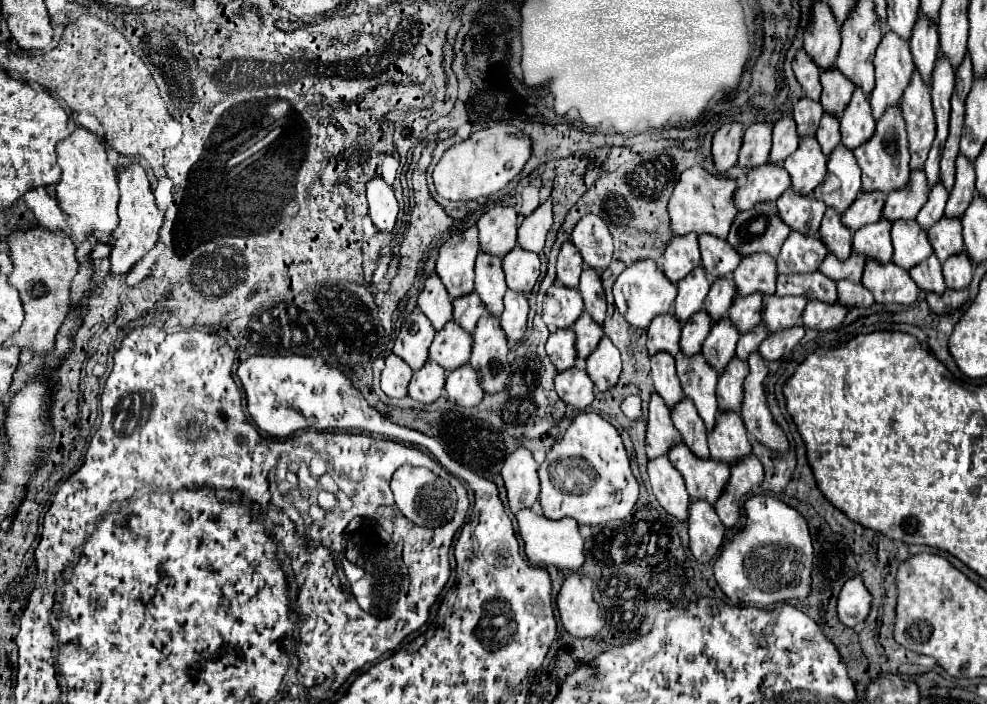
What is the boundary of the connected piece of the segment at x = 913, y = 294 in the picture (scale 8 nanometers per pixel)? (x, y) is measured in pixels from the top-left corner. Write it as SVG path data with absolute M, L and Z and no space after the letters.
M868 261L862 275L862 285L874 295L876 303L898 303L898 305L912 305L918 299L918 287L910 279L906 269L898 269L898 265L882 265L878 261Z

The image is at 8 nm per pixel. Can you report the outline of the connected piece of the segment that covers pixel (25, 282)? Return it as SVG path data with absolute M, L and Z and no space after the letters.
M36 227L30 231L16 231L8 237L10 257L14 263L14 271L8 281L20 291L20 299L24 305L24 323L20 331L8 341L18 349L30 349L36 355L46 355L54 351L56 335L62 323L70 313L70 285L74 273L78 273L76 261L76 245L64 233L52 233L44 227Z

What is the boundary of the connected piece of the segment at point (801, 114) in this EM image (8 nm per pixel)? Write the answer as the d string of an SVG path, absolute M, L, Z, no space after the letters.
M802 97L794 105L794 121L798 125L798 135L800 137L814 137L822 119L822 105L816 101L810 101Z

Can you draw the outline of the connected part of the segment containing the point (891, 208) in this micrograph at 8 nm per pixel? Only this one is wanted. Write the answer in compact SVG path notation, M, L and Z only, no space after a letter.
M922 171L910 173L910 175L912 175L910 189L904 189L902 193L890 193L890 197L886 199L882 217L886 217L886 221L890 221L890 223L894 223L898 219L906 219L906 221L916 219L918 211L928 201L926 175Z

